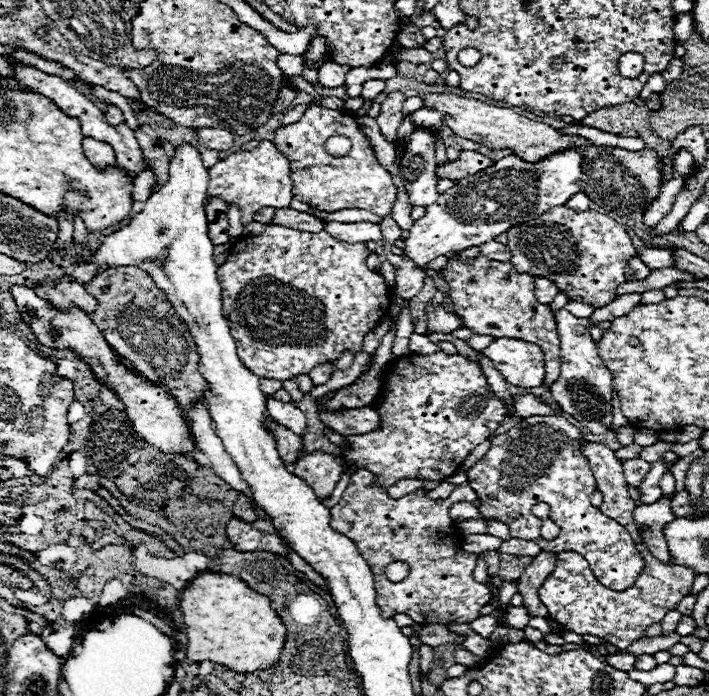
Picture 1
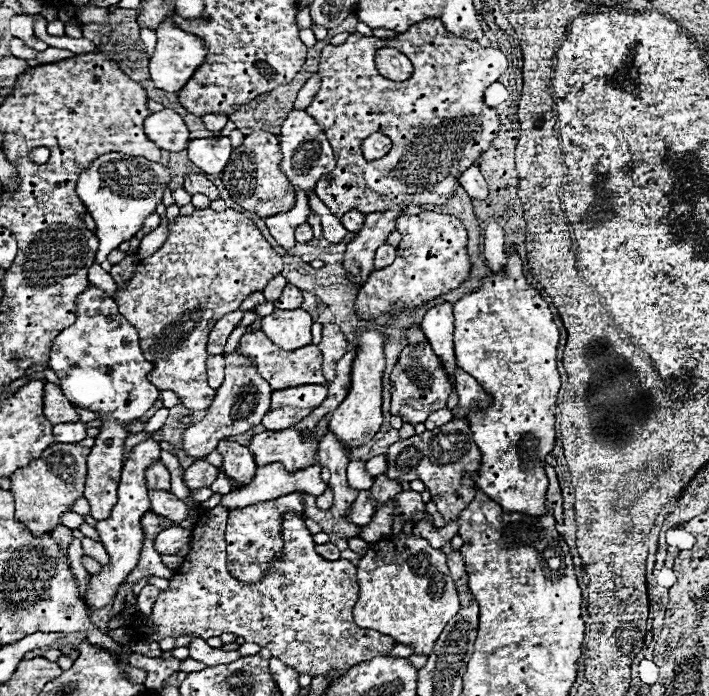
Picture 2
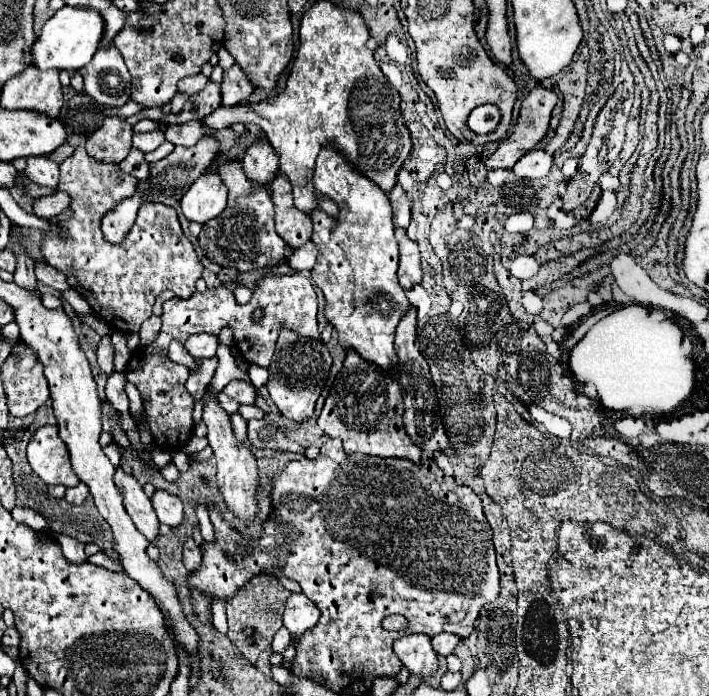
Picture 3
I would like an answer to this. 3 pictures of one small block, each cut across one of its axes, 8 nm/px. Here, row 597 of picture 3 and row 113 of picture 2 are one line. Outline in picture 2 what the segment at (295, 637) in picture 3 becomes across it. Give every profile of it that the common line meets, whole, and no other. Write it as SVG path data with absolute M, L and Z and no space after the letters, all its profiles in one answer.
M292 110L288 118L282 124L282 132L278 136L280 148L282 148L282 162L280 170L286 174L294 190L302 190L310 194L314 190L314 184L328 172L336 168L336 158L332 154L332 148L324 136L324 132L318 128L312 116L308 116L304 110Z

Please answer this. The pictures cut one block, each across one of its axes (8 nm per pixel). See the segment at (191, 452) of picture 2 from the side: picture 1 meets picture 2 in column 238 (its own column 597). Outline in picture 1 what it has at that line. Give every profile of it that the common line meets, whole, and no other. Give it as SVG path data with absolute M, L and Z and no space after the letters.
M556 310L554 320L558 324L560 336L560 376L550 386L552 398L584 424L592 434L604 434L612 424L612 376L596 352L596 344L588 332L590 322L586 318L576 318L570 312Z

